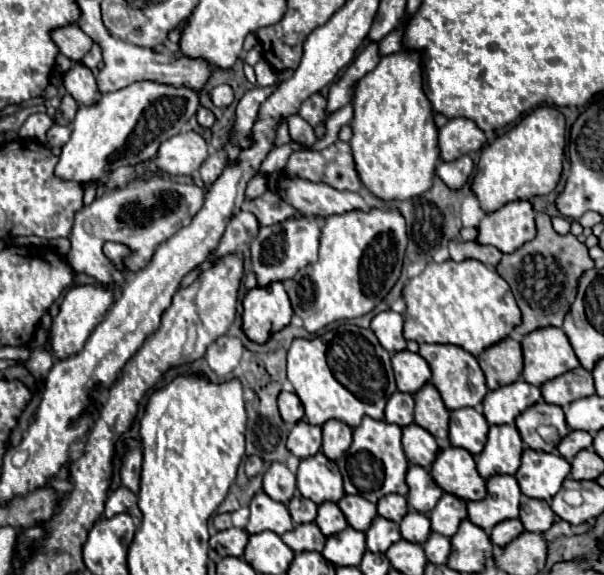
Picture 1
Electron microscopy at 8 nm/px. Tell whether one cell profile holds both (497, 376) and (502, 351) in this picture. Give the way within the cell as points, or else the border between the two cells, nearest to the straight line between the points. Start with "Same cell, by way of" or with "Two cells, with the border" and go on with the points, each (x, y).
Same cell, by way of (507, 366)

